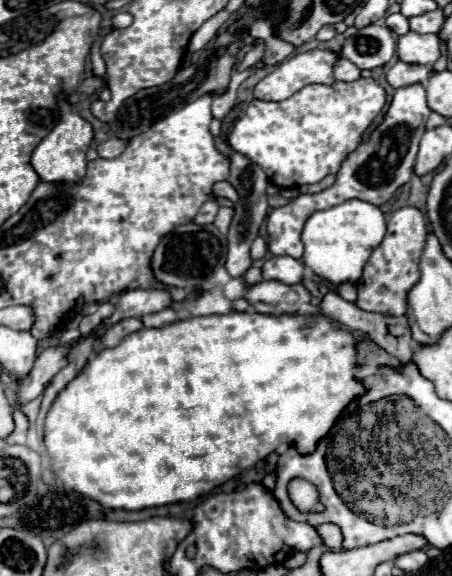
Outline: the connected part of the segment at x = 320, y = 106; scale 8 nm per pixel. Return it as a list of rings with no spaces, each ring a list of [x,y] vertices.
[[[358,78],[354,82],[334,82],[330,86],[308,84],[302,90],[294,92],[290,98],[280,102],[264,102],[254,98],[244,110],[244,114],[238,118],[238,122],[234,124],[228,142],[236,152],[256,162],[266,172],[270,182],[278,188],[316,184],[324,176],[336,174],[340,170],[340,164],[346,160],[350,152],[358,148],[364,132],[382,112],[384,104],[386,104],[386,90],[378,86],[372,78]]]

